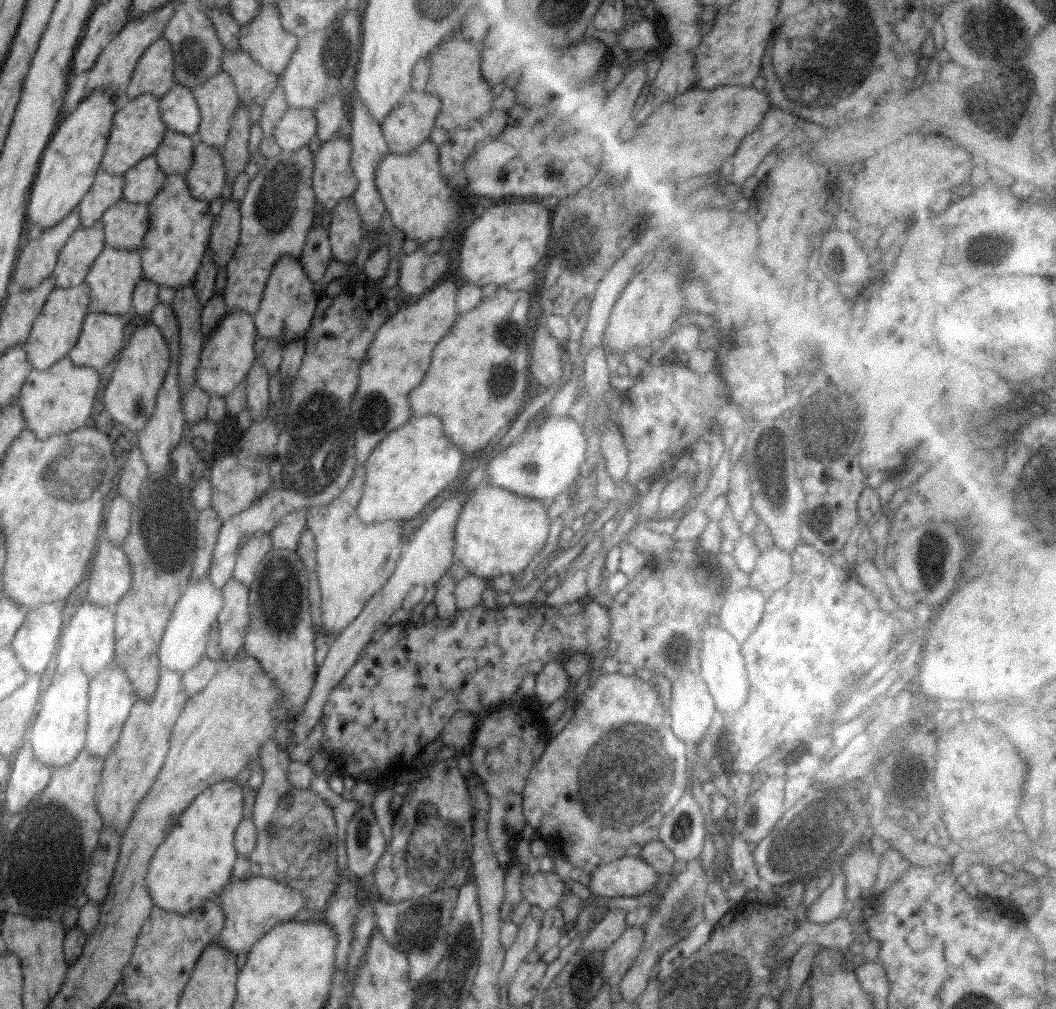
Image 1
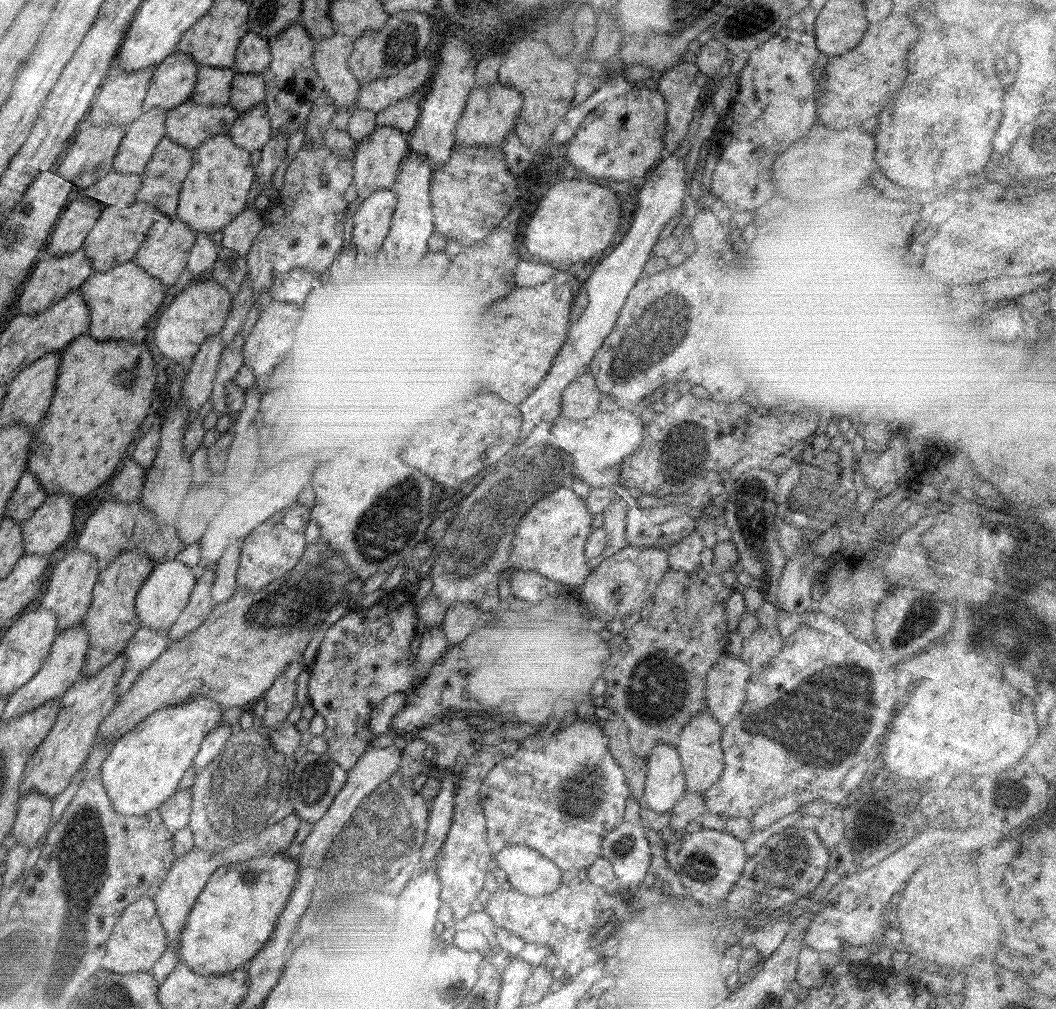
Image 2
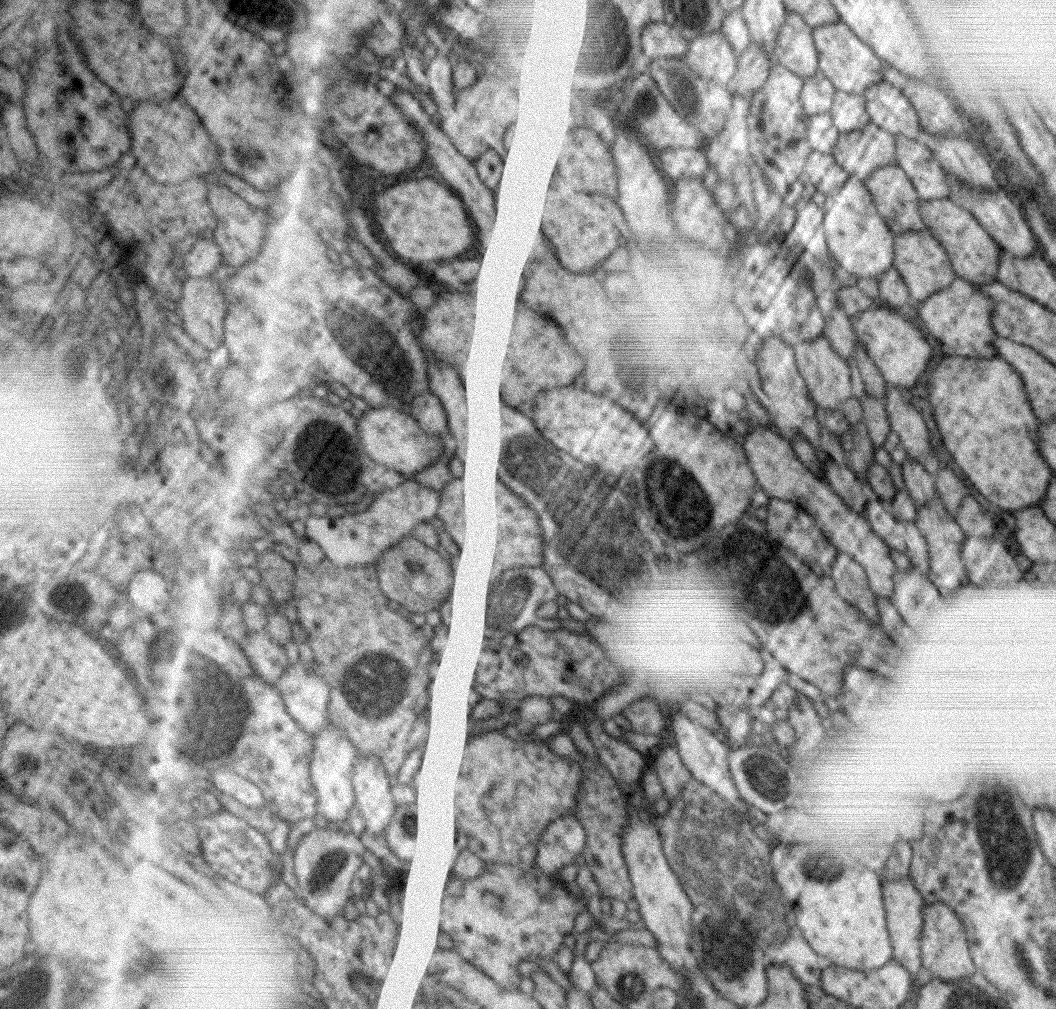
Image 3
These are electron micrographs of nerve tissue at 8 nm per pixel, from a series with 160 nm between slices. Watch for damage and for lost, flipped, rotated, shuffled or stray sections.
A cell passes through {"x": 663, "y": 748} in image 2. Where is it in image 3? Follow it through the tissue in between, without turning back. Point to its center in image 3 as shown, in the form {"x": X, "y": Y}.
{"x": 371, "y": 793}

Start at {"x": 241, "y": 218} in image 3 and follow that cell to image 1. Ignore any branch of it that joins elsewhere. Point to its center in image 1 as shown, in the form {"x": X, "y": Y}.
{"x": 776, "y": 123}

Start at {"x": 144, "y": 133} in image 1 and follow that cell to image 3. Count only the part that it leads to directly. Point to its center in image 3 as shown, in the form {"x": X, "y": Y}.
{"x": 849, "y": 64}

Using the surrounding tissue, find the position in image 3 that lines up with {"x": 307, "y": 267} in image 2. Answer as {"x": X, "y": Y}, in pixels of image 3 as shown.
{"x": 765, "y": 298}

